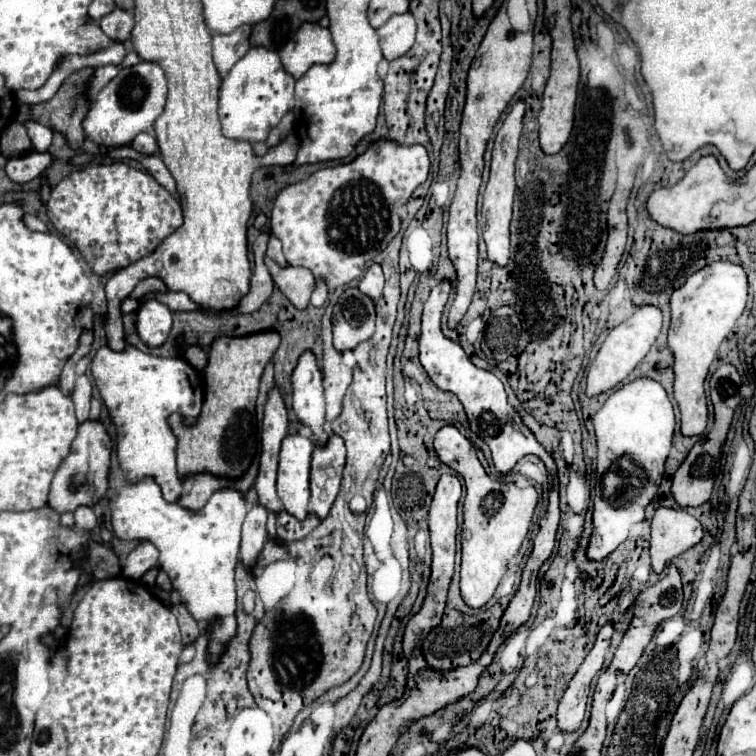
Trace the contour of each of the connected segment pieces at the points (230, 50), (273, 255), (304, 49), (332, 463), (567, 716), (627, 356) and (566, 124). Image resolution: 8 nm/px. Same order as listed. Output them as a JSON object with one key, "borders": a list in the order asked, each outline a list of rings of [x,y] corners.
{"borders":[[[[238,27],[232,33],[212,37],[214,65],[220,77],[228,75],[234,63],[246,55],[246,51],[250,49],[250,33],[252,33],[252,27]]],[[[272,235],[270,237],[270,241],[268,241],[268,251],[266,251],[266,255],[270,257],[270,259],[274,259],[280,267],[286,267],[288,263],[286,263],[286,259],[284,259],[284,253],[282,253],[282,243]]],[[[304,23],[298,33],[278,51],[282,65],[294,79],[300,79],[316,63],[332,63],[336,47],[329,29]]],[[[338,435],[328,439],[326,447],[314,447],[310,470],[309,513],[318,519],[324,519],[340,491],[340,479],[344,469],[346,449],[344,441]]],[[[608,621],[600,629],[598,639],[596,639],[592,651],[588,653],[588,657],[584,659],[582,667],[576,671],[576,675],[568,683],[568,689],[566,689],[566,693],[564,693],[564,697],[560,699],[560,705],[558,705],[558,727],[562,731],[576,731],[580,727],[580,723],[584,719],[584,713],[586,713],[590,683],[592,683],[594,675],[602,669],[604,655],[610,647],[612,633],[614,633],[614,623]]],[[[654,305],[638,307],[636,313],[630,319],[626,319],[622,325],[614,327],[610,331],[610,335],[606,337],[606,341],[602,343],[596,359],[590,365],[588,381],[586,381],[588,397],[610,391],[618,383],[622,383],[634,371],[634,367],[644,359],[644,355],[650,351],[652,343],[660,335],[660,329],[662,329],[662,311],[658,307],[654,307]]],[[[556,23],[550,31],[552,35],[552,73],[546,83],[544,99],[542,99],[542,111],[538,115],[540,123],[540,147],[544,153],[552,155],[562,149],[562,145],[568,141],[572,123],[574,123],[574,105],[576,105],[576,93],[578,93],[578,81],[580,81],[580,65],[576,57],[574,47],[574,33],[570,23]]]]}

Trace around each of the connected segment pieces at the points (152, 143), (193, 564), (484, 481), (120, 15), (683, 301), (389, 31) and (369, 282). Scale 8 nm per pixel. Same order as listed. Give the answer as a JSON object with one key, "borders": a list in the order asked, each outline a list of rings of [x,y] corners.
{"borders":[[[[140,133],[134,141],[132,141],[132,149],[144,153],[144,155],[152,155],[158,145],[156,145],[156,137],[152,133]]],[[[144,477],[138,483],[122,483],[116,501],[112,505],[112,527],[120,539],[138,539],[150,541],[158,547],[160,557],[158,565],[168,573],[172,587],[180,595],[180,601],[188,607],[196,621],[206,623],[210,633],[208,641],[208,663],[216,665],[220,655],[228,649],[228,643],[236,637],[236,585],[234,585],[234,569],[238,563],[240,553],[240,529],[246,517],[248,505],[240,491],[234,489],[220,489],[216,491],[208,503],[200,511],[188,511],[176,503],[168,503],[162,497],[158,483],[152,477]]],[[[446,425],[436,433],[434,449],[440,461],[460,473],[466,483],[460,591],[466,605],[478,609],[492,599],[502,575],[506,573],[508,559],[512,559],[522,547],[522,541],[530,531],[538,493],[534,487],[518,489],[514,483],[492,481],[478,461],[472,443],[454,425]]],[[[114,9],[106,17],[102,17],[98,23],[110,39],[124,43],[126,39],[130,39],[130,31],[134,27],[134,17],[132,17],[132,13],[124,11],[124,9]]],[[[716,261],[696,271],[686,283],[672,293],[672,323],[668,345],[676,357],[674,397],[682,411],[682,435],[702,435],[706,429],[706,397],[704,381],[716,357],[720,343],[726,339],[738,317],[742,315],[748,299],[748,275],[742,265],[730,261]]],[[[402,13],[402,15],[394,15],[386,21],[386,25],[382,25],[378,29],[378,37],[380,37],[380,47],[382,53],[388,61],[398,59],[400,55],[408,53],[414,37],[416,37],[416,21],[412,17],[412,13]]],[[[374,263],[374,265],[368,267],[366,275],[360,279],[358,289],[360,289],[364,295],[372,297],[372,299],[378,299],[378,297],[382,295],[382,289],[384,289],[384,275],[382,275],[382,267],[380,267],[378,263]]]]}

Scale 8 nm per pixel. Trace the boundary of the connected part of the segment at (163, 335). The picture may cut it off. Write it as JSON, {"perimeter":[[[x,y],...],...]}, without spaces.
{"perimeter":[[[150,299],[140,305],[136,315],[138,315],[136,329],[138,329],[140,339],[148,347],[160,347],[170,335],[172,311],[164,303]]]}

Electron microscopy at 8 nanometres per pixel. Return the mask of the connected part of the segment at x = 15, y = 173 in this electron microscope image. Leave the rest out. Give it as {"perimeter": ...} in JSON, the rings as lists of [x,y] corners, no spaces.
{"perimeter":[[[26,153],[22,157],[8,159],[6,165],[12,165],[12,181],[28,183],[38,177],[50,163],[52,157],[48,153]]]}

